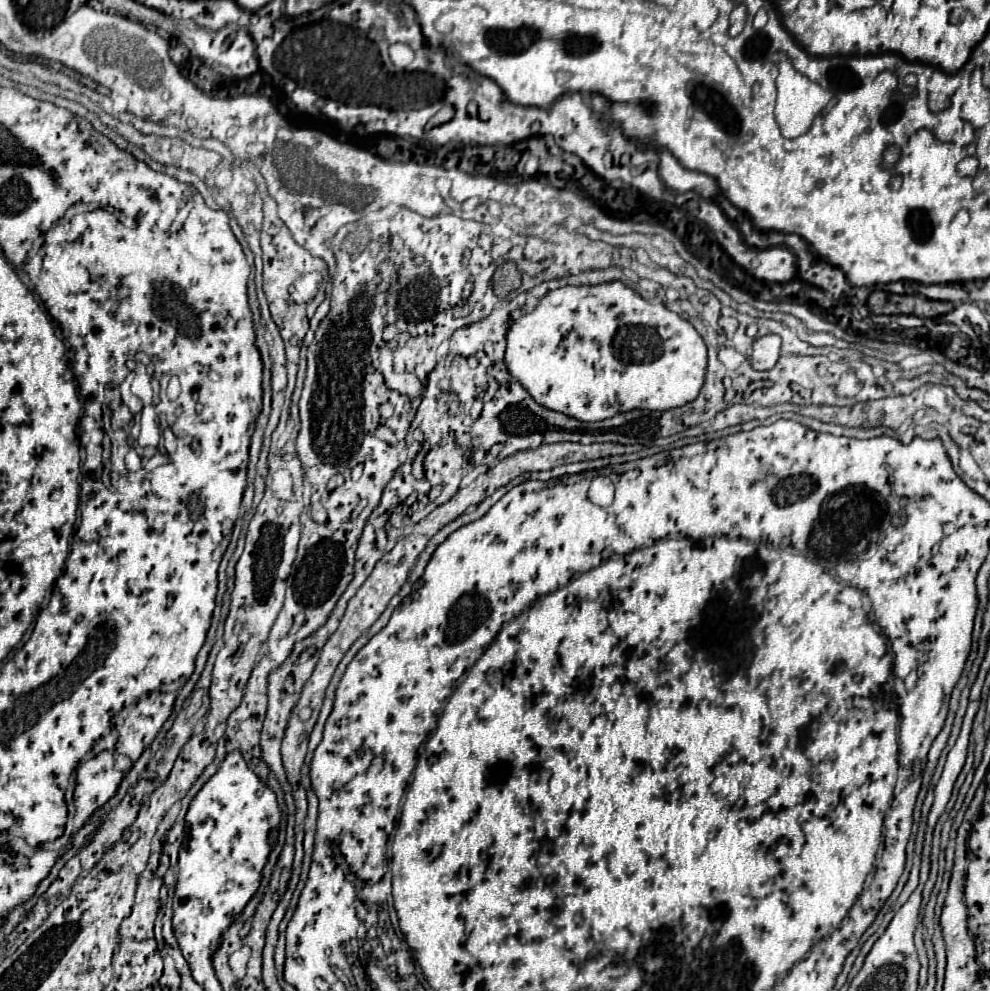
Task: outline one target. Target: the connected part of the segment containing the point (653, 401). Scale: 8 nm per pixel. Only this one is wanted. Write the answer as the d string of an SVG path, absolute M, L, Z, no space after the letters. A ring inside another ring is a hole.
M611 281L611 283L599 283L599 285L569 285L569 287L559 287L549 291L545 297L539 299L539 303L535 305L533 311L525 313L523 309L513 311L513 315L509 315L509 327L507 327L507 349L505 349L505 367L507 371L529 391L529 395L543 407L565 413L573 419L579 421L603 421L609 419L617 413L623 411L631 411L631 409L651 409L651 411L667 411L667 409L675 409L681 407L689 401L693 401L703 385L705 379L705 369L707 369L707 347L705 341L701 339L701 335L695 331L695 327L685 321L683 317L679 317L677 313L669 311L663 303L649 303L645 301L639 293L635 293L631 287L627 287L621 281Z

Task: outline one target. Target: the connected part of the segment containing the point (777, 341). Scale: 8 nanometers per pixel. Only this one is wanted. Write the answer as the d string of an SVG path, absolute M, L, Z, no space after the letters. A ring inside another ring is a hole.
M763 335L761 339L753 341L753 353L751 353L751 365L757 371L769 371L775 367L779 359L781 349L781 337L779 335Z

